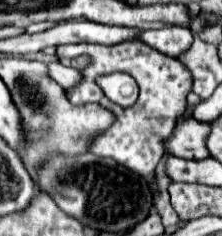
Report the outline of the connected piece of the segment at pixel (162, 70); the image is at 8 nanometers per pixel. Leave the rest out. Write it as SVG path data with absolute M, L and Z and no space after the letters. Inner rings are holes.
M129 41L129 43L117 43L117 45L95 45L95 43L77 43L61 45L57 49L59 59L63 57L75 58L79 55L91 57L91 63L81 71L81 81L67 89L65 95L71 105L87 105L97 103L105 109L109 109L115 115L113 125L91 137L87 147L91 153L101 157L117 159L117 163L129 167L131 171L137 171L139 175L151 175L165 155L163 151L163 139L173 129L173 123L177 117L185 113L185 95L191 91L191 73L173 57L167 57L159 53L157 49L141 43L141 41ZM113 71L123 71L131 75L139 85L139 99L131 107L121 107L117 103L111 103L103 89L97 85L97 77Z

